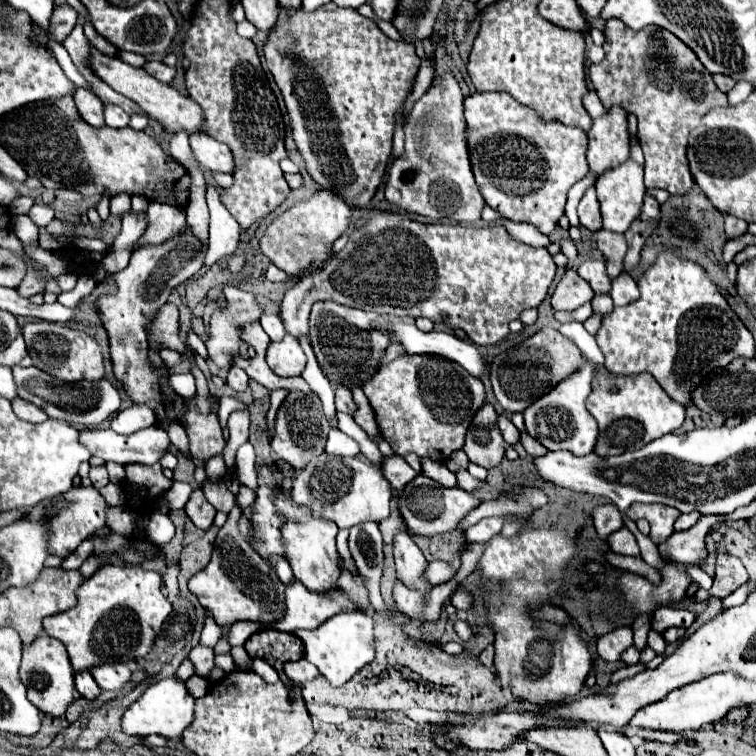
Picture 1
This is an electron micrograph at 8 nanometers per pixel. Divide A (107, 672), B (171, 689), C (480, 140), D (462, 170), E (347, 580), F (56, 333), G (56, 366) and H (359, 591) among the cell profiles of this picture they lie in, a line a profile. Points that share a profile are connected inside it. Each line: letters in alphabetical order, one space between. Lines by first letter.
A
B
C
D
E H
F G

